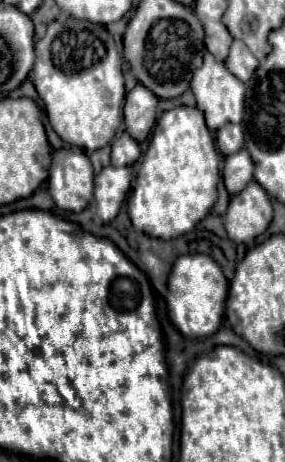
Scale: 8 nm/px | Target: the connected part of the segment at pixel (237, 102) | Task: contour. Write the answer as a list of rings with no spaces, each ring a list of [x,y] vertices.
[[[209,52],[203,56],[203,64],[199,70],[195,70],[191,78],[191,90],[197,100],[197,108],[205,114],[205,122],[209,130],[217,130],[229,122],[241,122],[243,120],[243,108],[245,108],[245,84],[235,78],[223,62],[215,60]]]

